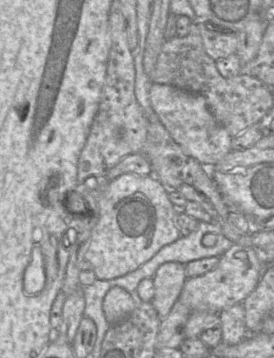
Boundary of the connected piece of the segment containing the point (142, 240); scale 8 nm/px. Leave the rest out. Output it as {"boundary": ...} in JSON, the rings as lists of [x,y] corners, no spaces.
{"boundary":[[[125,173],[109,181],[98,202],[98,221],[85,252],[99,280],[111,280],[138,269],[163,246],[182,235],[177,227],[178,209],[168,198],[168,188],[153,175]]]}

